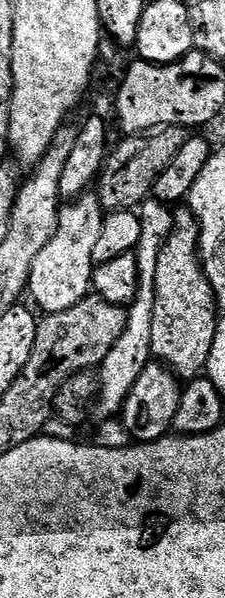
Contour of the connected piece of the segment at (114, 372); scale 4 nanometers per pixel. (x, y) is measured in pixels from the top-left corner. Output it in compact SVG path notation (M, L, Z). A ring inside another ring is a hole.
M154 197L143 200L137 211L143 228L141 229L141 241L135 246L134 254L139 266L139 292L135 302L130 304L127 311L127 324L125 334L113 345L109 357L98 368L97 378L99 380L99 394L93 411L100 420L110 419L118 416L123 410L123 403L129 397L137 377L152 362L151 354L151 326L153 325L153 309L155 308L155 278L157 277L157 257L173 229L175 216L172 208L166 203L159 202Z

